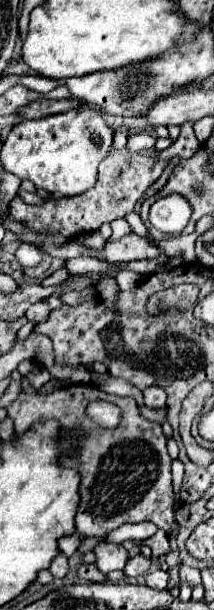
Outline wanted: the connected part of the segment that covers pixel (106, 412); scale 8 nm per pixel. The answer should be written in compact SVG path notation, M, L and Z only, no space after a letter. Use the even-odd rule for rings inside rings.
M92 401L92 403L88 403L86 415L90 415L90 419L94 419L94 423L98 423L104 429L118 427L118 423L122 419L120 407L114 405L114 403L106 403L106 401Z

